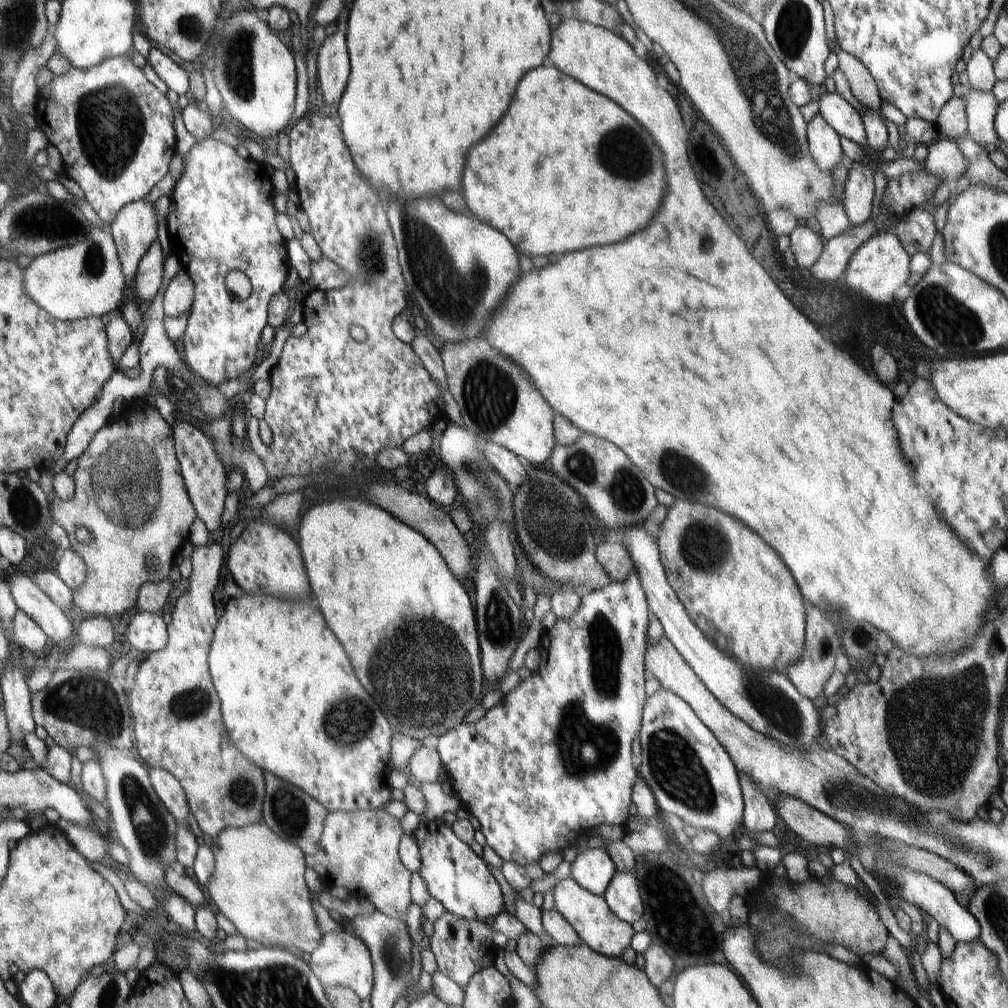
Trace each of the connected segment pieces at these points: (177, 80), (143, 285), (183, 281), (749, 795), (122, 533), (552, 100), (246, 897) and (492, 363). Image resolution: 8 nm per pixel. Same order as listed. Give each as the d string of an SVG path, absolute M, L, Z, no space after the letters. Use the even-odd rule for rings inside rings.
M151 48L147 57L147 63L152 66L156 76L166 84L170 90L184 96L189 88L189 74L178 66L172 59L164 55L157 48Z
M157 239L148 248L144 258L140 260L140 266L138 266L134 278L136 293L143 307L149 305L154 300L162 286L163 266L164 254L162 254L160 241Z
M182 269L174 276L164 292L164 312L166 316L189 314L194 302L195 286L187 270Z
M738 774L744 799L743 823L749 826L753 833L771 831L776 824L776 811L768 798L754 786L750 776Z
M156 404L152 405L152 414L128 406L112 417L94 434L88 450L78 458L76 472L71 476L76 484L76 494L70 499L56 497L49 502L52 520L64 526L71 548L86 560L88 568L84 586L72 593L74 604L94 617L135 611L141 586L168 579L172 566L176 564L175 558L188 542L190 526L197 517L176 458L173 432L154 406Z
M547 62L520 80L508 112L480 144L468 150L462 192L470 213L502 232L519 255L531 259L564 254L622 242L644 228L664 194L664 164L660 160L656 142L619 104Z
M264 822L240 828L225 828L216 838L208 840L210 850L215 858L215 872L206 887L214 902L213 909L222 912L236 927L239 934L247 940L260 942L265 947L298 948L300 952L312 954L323 937L316 924L312 908L311 891L304 881L306 862L304 853L266 826Z
M484 338L443 343L439 352L446 372L448 392L458 404L465 429L520 458L526 458L533 466L542 466L550 458L556 444L556 410L544 400L524 368L498 352Z

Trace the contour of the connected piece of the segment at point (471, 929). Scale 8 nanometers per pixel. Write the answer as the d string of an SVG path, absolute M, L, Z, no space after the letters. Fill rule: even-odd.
M444 912L440 918L433 922L434 934L430 937L430 949L434 953L437 962L437 970L444 976L453 980L462 990L468 986L468 982L474 974L482 972L488 966L494 966L497 947L494 944L492 921L480 918L458 918L451 912Z

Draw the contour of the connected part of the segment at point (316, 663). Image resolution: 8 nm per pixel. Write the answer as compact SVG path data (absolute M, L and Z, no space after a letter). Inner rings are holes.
M241 593L240 597L231 598L225 606L223 616L218 619L214 640L208 655L208 664L212 682L214 682L216 692L218 692L220 708L222 708L222 720L224 720L224 728L228 732L228 738L260 770L265 773L270 772L276 778L304 790L314 800L323 804L328 813L382 809L384 804L391 800L392 785L390 770L388 770L388 756L390 756L391 750L390 740L395 732L392 730L392 725L388 719L384 718L384 714L380 712L378 704L368 696L368 692L364 692L365 688L356 678L356 674L350 666L350 659L346 656L346 651L342 648L340 640L326 626L320 612L316 612L308 604L308 600L304 600L304 606L302 606L302 602L298 600L284 600L267 593Z

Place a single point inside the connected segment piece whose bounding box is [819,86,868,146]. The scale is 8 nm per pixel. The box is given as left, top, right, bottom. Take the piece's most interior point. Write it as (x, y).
(839, 113)

